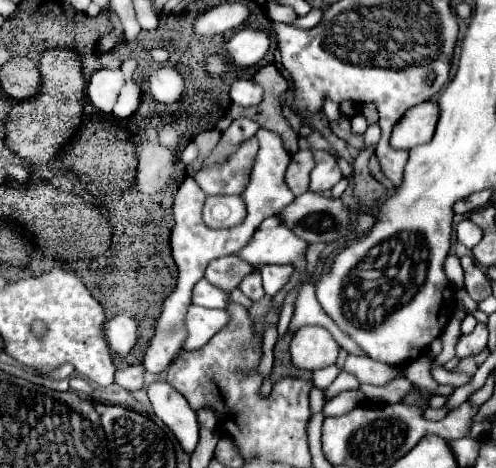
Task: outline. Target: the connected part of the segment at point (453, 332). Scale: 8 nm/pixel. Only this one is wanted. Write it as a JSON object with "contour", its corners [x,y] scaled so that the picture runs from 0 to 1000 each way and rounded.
{"contour":[[[909,677],[909,686],[901,690],[901,699],[893,703],[889,714],[893,746],[889,759],[877,767],[881,776],[897,780],[905,767],[917,763],[917,737],[921,737],[925,720],[929,720],[929,682],[925,677]]]}

